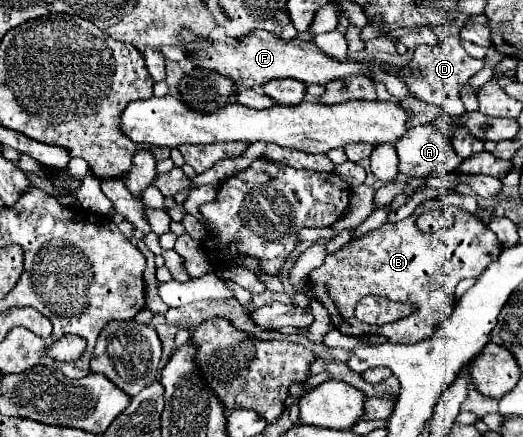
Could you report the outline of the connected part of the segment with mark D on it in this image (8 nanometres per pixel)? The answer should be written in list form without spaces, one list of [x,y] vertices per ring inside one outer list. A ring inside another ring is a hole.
[[[459,36],[446,39],[449,40],[441,41],[441,46],[417,46],[413,60],[403,66],[405,70],[401,72],[401,80],[407,84],[409,92],[413,92],[417,98],[439,106],[443,112],[451,116],[461,116],[465,114],[465,108],[459,98],[459,90],[471,76],[475,76],[483,68],[483,60],[471,58],[463,50]]]

